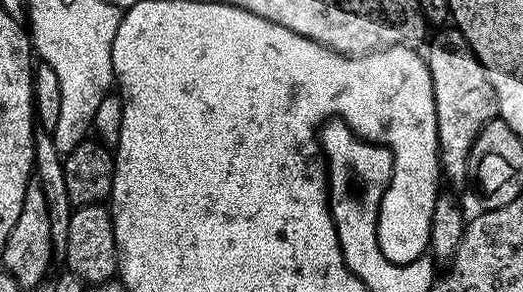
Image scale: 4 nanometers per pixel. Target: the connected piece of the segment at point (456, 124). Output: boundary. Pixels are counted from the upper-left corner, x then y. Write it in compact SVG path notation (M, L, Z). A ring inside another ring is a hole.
M446 25L435 31L438 32L435 35L433 32L425 44L424 58L432 77L436 101L438 166L445 182L447 179L452 186L462 187L468 183L468 157L476 137L480 135L480 129L484 129L488 121L498 118L496 89L492 89L492 81L488 81L484 65L470 50L468 41L457 27Z

